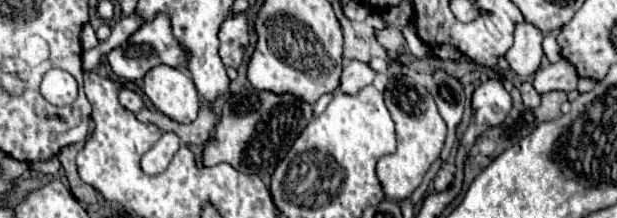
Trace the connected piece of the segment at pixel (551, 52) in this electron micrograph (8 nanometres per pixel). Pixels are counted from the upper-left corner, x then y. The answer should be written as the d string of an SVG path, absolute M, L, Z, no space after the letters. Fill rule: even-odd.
M550 30L546 36L544 36L544 54L550 62L558 62L562 58L560 54L560 44L558 44L558 34L560 30Z

